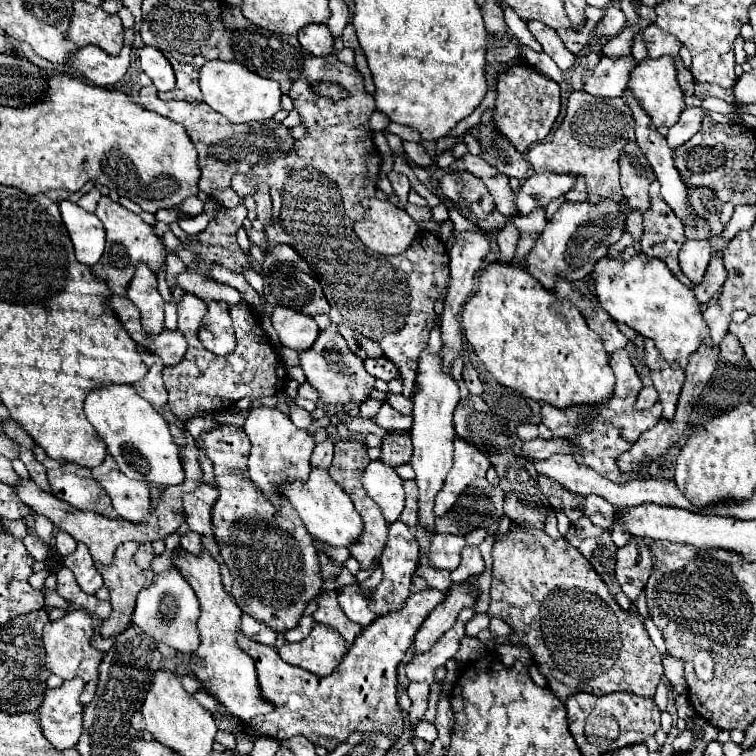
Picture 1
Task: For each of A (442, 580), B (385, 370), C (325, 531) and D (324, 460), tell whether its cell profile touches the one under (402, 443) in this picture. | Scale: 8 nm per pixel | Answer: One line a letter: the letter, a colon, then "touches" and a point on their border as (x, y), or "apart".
A: apart
B: apart
C: apart
D: apart

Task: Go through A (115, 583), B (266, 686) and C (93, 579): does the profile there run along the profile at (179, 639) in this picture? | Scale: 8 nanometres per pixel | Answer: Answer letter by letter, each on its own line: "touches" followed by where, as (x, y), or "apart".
A: touches (136, 599)
B: apart
C: apart

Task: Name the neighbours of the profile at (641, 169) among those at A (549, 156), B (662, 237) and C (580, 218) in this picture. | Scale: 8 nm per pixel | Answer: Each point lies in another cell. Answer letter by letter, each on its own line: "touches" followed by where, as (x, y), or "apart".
A: touches (619, 167)
B: touches (648, 195)
C: touches (627, 202)

